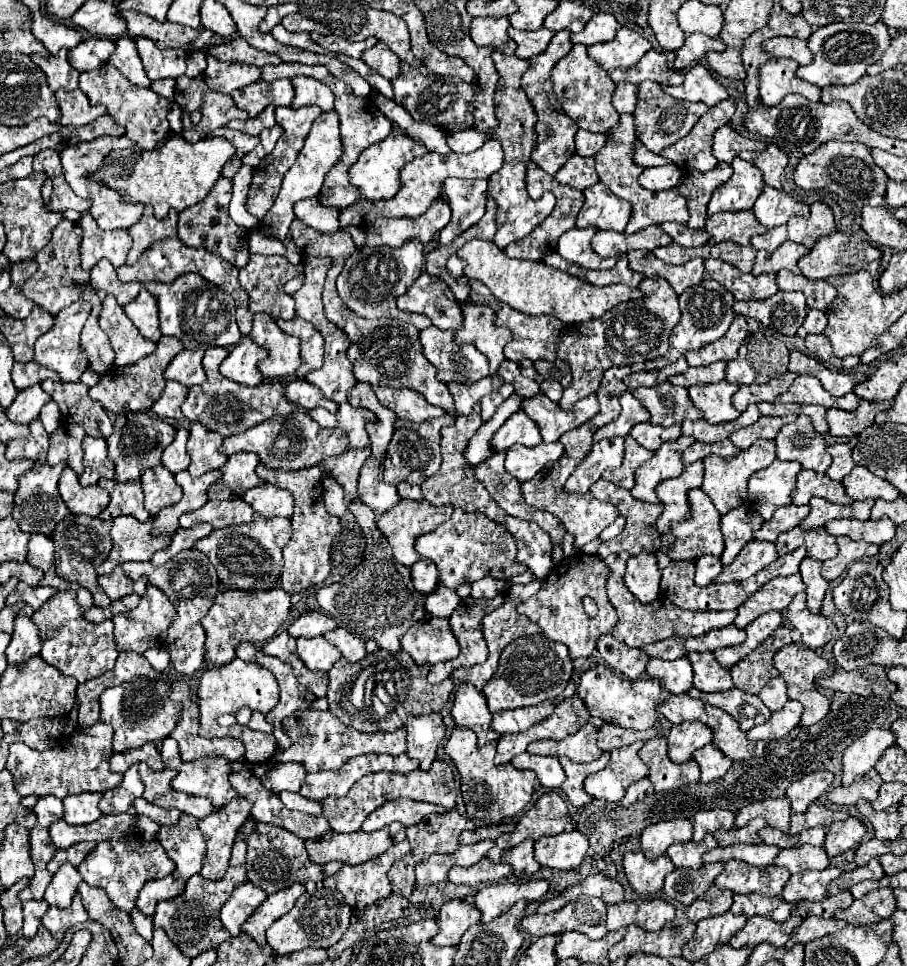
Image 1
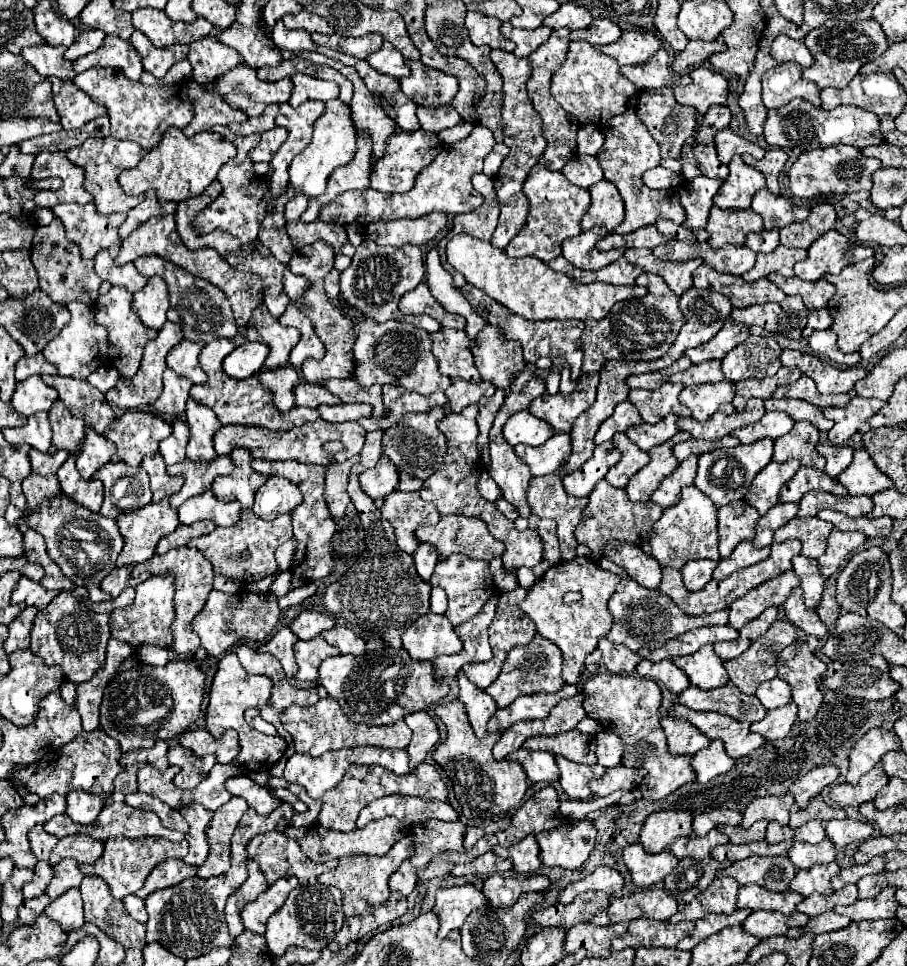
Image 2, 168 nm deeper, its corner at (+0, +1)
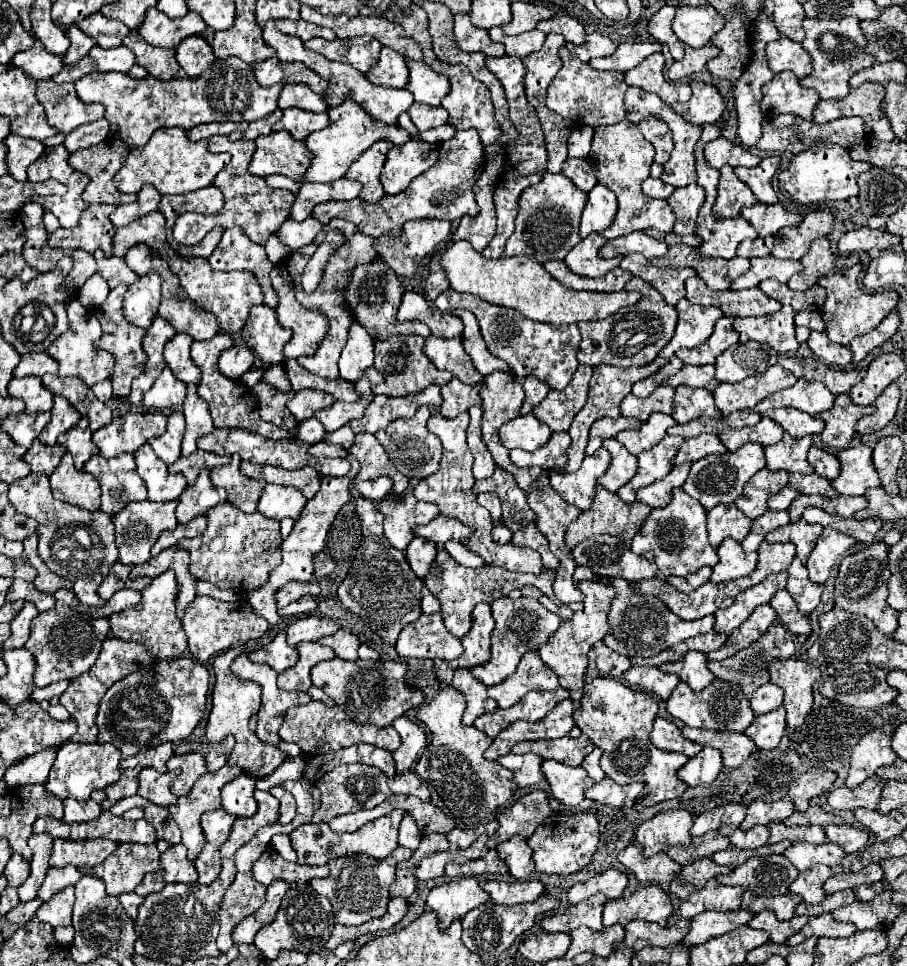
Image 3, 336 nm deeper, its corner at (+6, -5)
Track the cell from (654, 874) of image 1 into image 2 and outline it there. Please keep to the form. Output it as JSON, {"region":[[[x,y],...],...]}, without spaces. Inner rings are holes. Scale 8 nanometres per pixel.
{"region":[[[631,844],[623,850],[623,860],[631,872],[633,884],[647,888],[657,882],[663,882],[663,878],[677,866],[677,858],[671,854],[669,848],[665,848],[659,854],[647,854],[641,844]]]}

